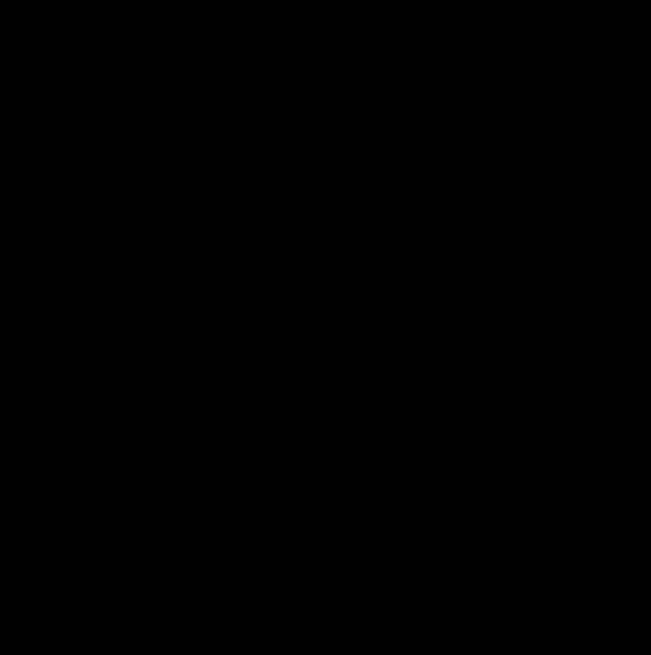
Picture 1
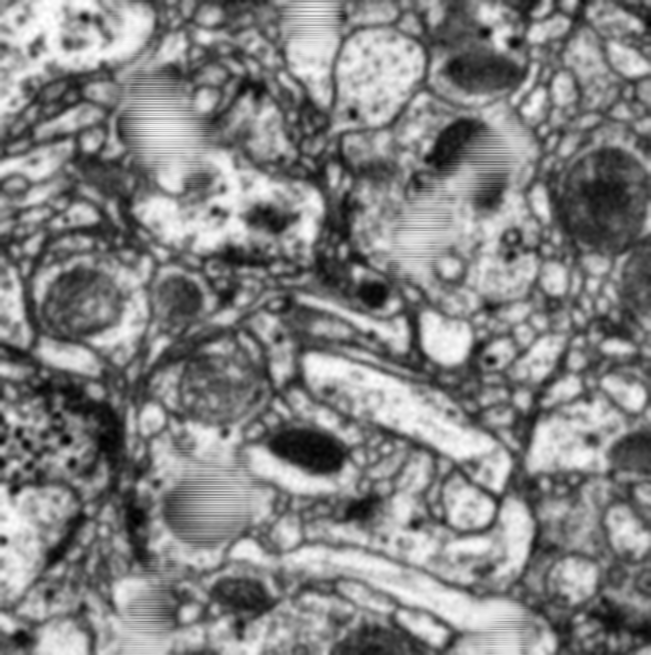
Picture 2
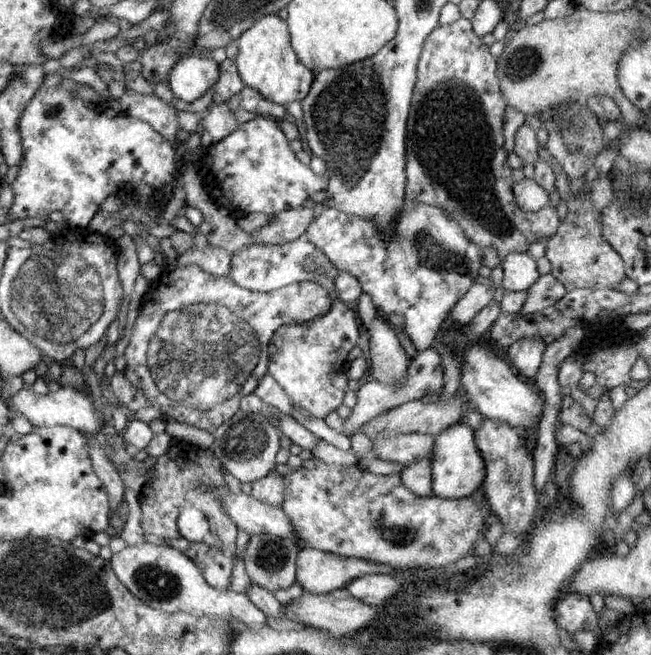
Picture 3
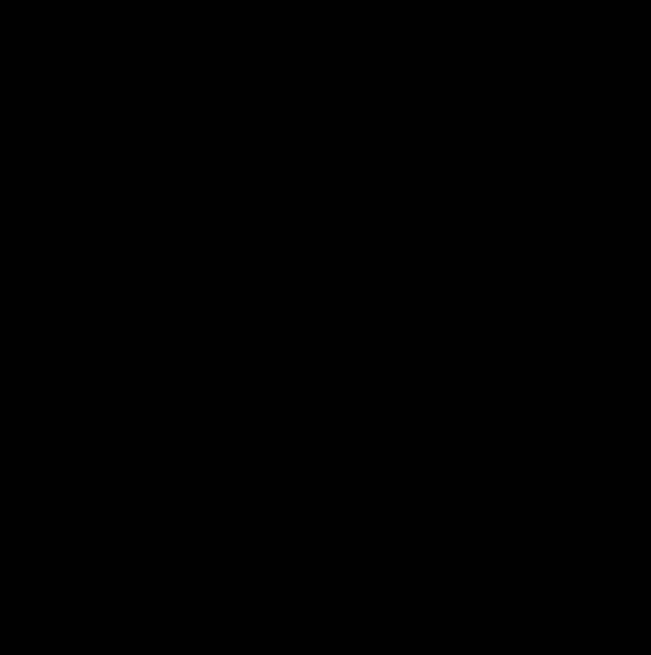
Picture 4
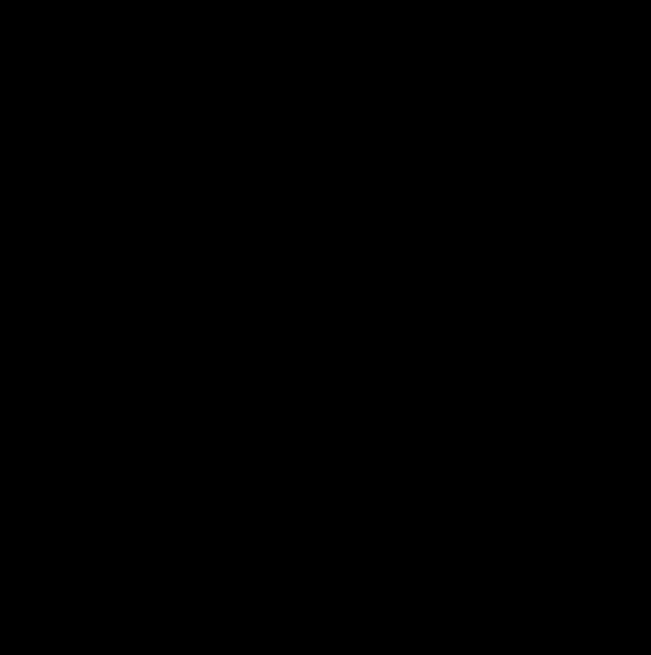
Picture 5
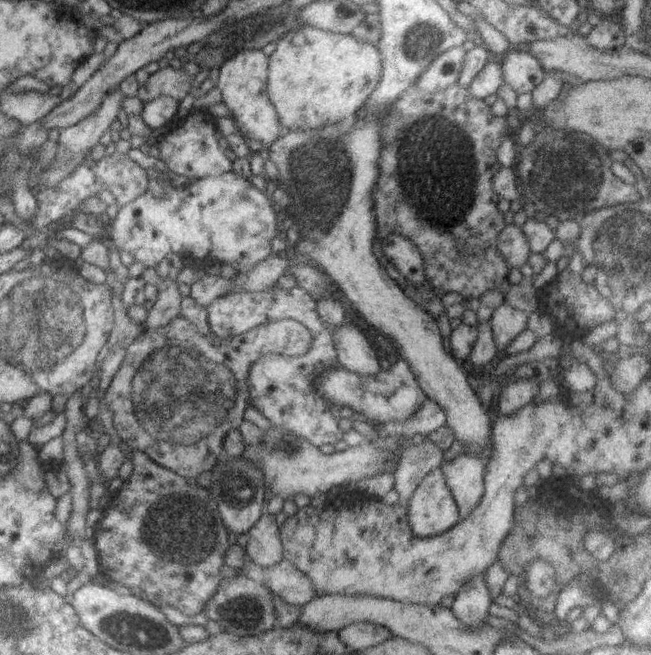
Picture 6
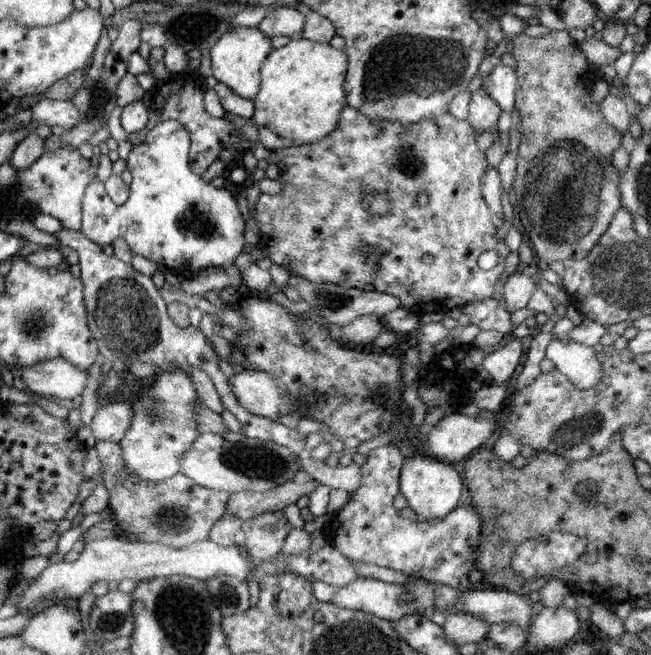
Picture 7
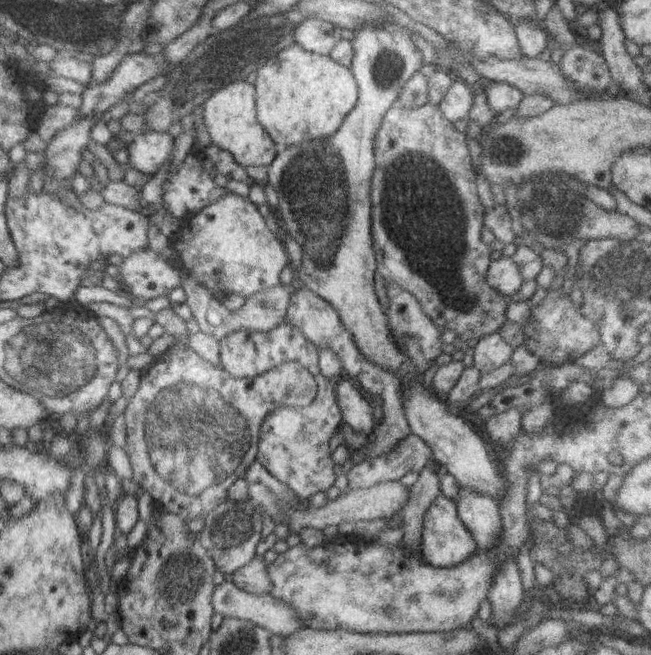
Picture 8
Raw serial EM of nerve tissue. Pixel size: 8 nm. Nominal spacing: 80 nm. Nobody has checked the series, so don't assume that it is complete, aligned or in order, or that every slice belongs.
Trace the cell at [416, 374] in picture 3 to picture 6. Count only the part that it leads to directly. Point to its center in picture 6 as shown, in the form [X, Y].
[432, 415]

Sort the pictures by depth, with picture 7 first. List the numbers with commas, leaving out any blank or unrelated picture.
7, 2, 6, 8, 3

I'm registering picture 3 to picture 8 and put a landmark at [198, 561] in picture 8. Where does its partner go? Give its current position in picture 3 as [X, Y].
[215, 472]

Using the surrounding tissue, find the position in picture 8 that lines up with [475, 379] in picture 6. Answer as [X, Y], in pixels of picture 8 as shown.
[462, 410]

